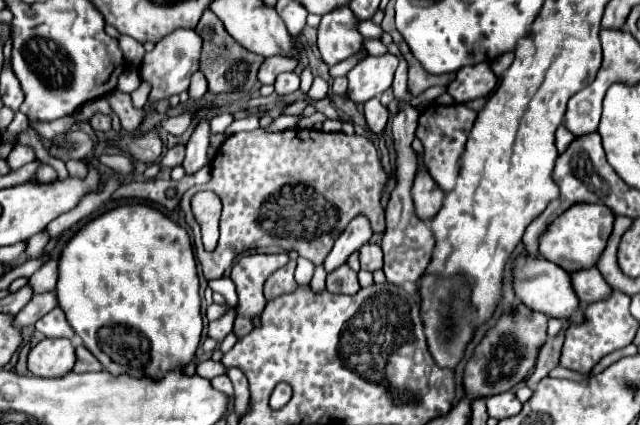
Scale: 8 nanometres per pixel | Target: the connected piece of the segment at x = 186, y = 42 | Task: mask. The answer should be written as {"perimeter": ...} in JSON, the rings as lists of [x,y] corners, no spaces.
{"perimeter":[[[177,29],[165,39],[161,39],[151,53],[145,53],[145,59],[141,63],[141,73],[143,79],[149,81],[153,87],[149,95],[149,103],[155,103],[159,99],[169,99],[171,95],[179,95],[189,87],[191,75],[195,73],[195,69],[199,69],[201,45],[203,39],[193,29]]]}

